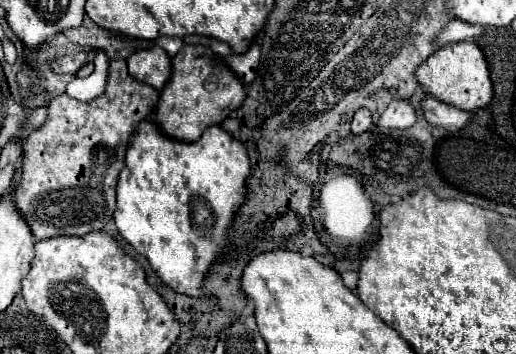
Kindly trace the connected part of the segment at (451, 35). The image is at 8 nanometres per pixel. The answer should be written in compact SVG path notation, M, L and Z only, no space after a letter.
M453 19L449 21L449 25L445 29L441 29L441 33L437 35L437 45L443 47L447 43L459 43L459 41L473 41L475 37L481 35L481 27L479 25L469 25L465 21Z

